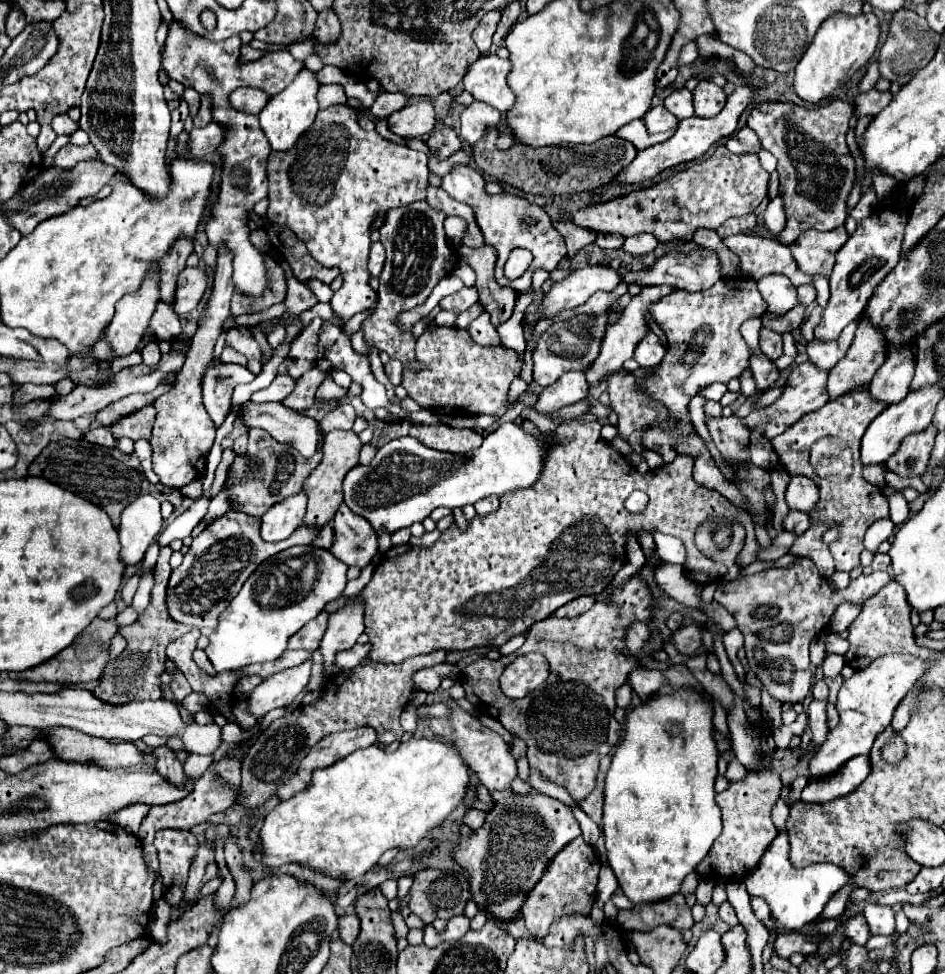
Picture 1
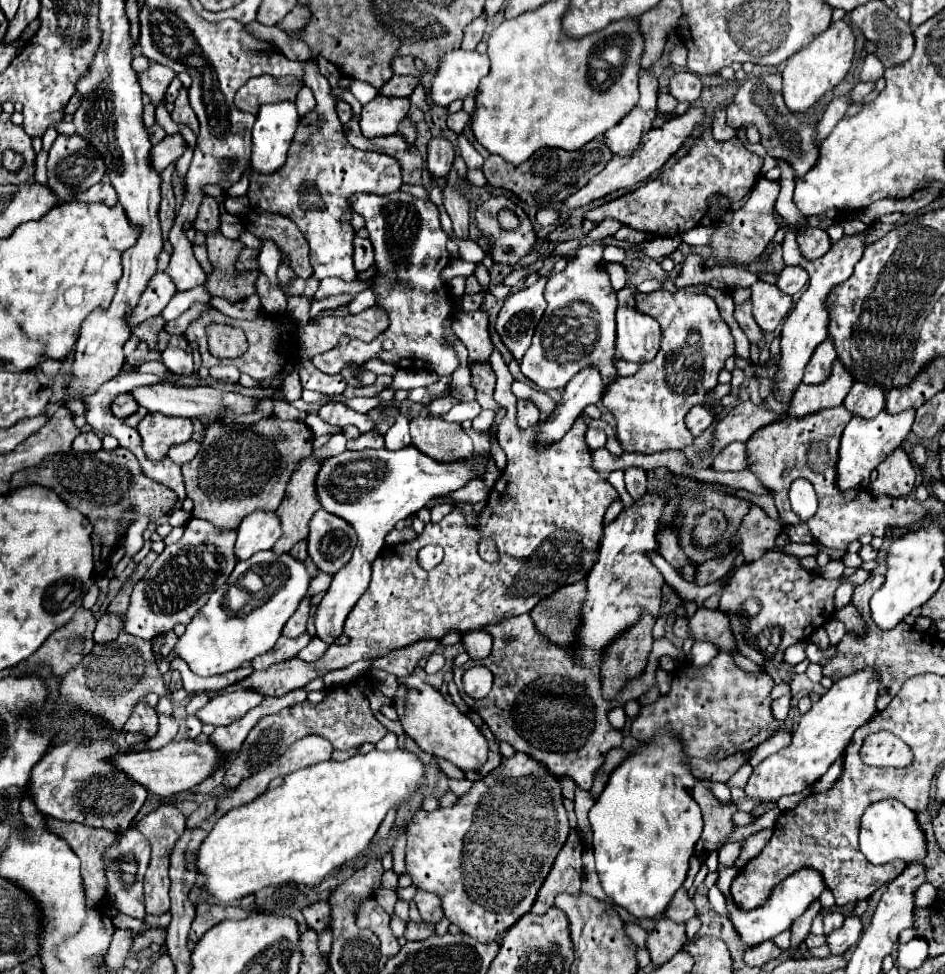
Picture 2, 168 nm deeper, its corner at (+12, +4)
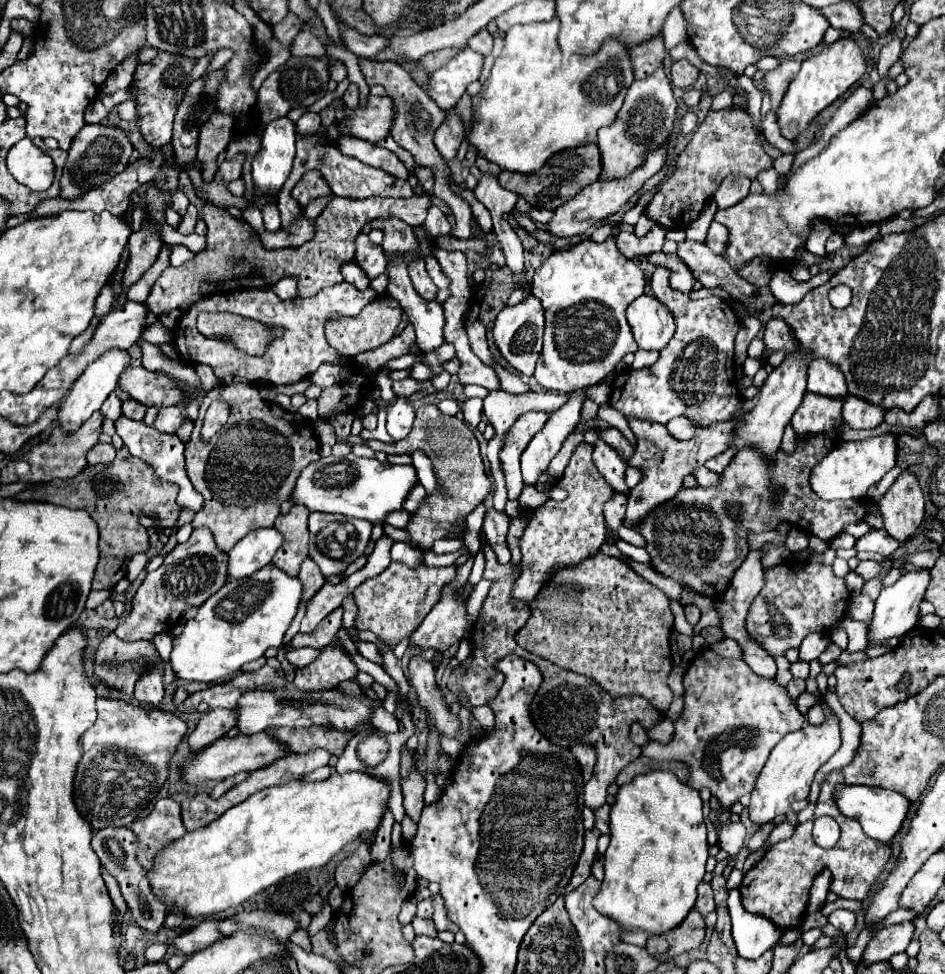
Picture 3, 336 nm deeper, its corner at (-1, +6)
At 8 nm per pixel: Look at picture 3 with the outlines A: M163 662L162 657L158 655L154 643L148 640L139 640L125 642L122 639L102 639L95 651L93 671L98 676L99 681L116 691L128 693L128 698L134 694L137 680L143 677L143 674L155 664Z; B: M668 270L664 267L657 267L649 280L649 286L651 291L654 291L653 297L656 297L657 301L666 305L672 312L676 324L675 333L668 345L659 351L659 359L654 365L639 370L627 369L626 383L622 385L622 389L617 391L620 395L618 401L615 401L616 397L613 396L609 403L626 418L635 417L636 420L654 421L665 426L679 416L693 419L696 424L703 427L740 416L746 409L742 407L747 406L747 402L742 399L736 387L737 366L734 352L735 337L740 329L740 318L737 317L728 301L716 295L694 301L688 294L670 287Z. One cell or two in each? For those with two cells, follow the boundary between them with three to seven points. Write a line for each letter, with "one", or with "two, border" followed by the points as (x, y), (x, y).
A: one
B: one

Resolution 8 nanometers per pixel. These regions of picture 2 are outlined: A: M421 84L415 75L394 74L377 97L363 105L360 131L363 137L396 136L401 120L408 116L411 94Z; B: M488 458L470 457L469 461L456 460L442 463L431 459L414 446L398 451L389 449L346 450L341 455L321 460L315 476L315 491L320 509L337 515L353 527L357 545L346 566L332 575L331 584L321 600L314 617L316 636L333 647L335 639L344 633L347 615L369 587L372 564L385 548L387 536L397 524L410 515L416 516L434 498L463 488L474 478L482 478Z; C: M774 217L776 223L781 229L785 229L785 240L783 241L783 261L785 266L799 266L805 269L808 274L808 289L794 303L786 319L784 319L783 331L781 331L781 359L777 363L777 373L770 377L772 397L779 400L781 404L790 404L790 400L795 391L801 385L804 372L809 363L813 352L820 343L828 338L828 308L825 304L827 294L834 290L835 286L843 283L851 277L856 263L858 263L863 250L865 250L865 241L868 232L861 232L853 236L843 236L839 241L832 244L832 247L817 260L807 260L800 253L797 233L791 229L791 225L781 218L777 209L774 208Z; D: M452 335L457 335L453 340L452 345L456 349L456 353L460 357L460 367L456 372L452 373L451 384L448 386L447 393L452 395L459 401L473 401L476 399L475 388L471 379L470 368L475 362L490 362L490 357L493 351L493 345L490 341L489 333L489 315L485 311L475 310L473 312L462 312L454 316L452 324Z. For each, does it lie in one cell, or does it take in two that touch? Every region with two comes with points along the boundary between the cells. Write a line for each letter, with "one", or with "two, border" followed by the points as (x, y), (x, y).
A: two, border (379, 94), (394, 96), (409, 98)
B: one
C: one
D: two, border (456, 340), (466, 349), (466, 362), (470, 367)

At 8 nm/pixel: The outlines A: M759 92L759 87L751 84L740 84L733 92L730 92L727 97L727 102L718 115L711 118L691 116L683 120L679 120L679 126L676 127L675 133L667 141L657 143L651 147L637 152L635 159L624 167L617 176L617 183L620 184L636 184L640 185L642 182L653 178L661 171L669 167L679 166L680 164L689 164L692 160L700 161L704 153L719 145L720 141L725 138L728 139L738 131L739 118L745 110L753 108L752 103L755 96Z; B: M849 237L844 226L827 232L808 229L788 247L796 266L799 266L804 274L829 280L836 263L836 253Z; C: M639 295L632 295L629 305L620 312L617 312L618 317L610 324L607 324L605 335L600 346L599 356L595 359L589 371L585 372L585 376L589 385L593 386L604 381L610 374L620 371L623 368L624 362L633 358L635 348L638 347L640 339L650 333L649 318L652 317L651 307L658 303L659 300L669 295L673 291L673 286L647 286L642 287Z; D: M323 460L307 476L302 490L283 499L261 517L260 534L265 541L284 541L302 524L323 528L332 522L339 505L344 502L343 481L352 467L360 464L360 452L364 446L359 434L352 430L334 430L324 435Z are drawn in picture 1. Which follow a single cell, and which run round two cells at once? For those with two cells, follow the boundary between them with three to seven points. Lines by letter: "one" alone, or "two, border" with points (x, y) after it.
A: one
B: one
C: one
D: two, border (302, 490), (307, 496), (305, 513), (302, 518), (303, 523)

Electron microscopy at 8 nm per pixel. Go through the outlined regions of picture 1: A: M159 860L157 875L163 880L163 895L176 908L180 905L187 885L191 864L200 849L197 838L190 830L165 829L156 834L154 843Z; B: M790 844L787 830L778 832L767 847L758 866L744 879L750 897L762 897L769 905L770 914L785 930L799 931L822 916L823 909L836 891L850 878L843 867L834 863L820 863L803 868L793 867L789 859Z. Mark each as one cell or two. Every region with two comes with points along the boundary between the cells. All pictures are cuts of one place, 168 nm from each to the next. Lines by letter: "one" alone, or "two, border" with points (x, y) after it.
A: one
B: one

